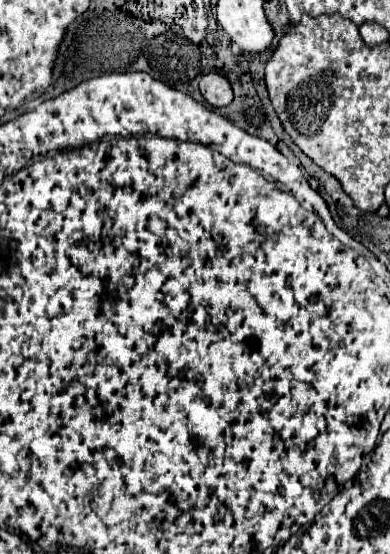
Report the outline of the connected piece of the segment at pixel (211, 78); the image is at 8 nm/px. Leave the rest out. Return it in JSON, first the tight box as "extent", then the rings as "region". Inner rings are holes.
{"extent":[200,73,234,107],"region":[[[208,73],[202,77],[200,93],[212,107],[226,107],[234,99],[234,93],[232,93],[228,79],[218,73]]]}

